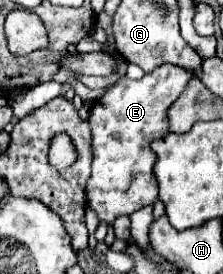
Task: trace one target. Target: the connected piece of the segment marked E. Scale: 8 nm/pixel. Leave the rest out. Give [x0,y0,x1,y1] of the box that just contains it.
[86,64,202,247]

